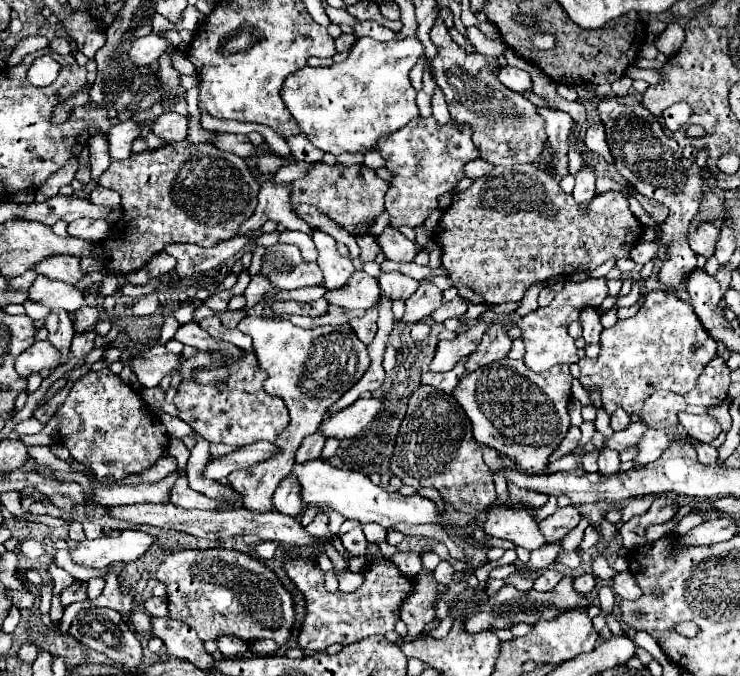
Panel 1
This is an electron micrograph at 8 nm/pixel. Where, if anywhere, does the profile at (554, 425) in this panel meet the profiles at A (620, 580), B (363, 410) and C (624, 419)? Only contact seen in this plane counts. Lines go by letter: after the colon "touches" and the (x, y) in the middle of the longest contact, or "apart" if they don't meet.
A: apart
B: apart
C: apart

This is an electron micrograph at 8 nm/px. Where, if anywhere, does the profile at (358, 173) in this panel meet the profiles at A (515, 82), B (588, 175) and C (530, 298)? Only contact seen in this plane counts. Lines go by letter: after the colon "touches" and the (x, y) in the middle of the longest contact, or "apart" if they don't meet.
A: apart
B: apart
C: apart

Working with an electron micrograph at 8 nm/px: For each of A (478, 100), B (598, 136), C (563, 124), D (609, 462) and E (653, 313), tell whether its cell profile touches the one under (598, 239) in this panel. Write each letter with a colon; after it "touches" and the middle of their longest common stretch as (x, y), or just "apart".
A: touches (514, 164)
B: apart
C: touches (553, 177)
D: apart
E: apart

